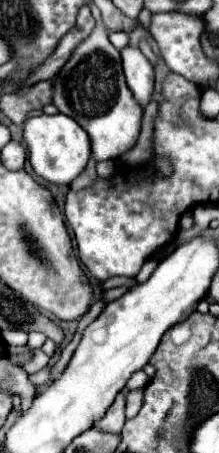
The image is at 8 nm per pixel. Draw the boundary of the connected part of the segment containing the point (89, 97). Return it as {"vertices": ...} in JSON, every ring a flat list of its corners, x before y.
{"vertices":[[98,24,92,36,76,48,68,64,64,64,52,82,52,104,62,114,72,116,88,132,96,162,114,160,136,144,142,128,142,108,136,104,132,92,126,86,120,52,110,44,108,30,102,24]]}

